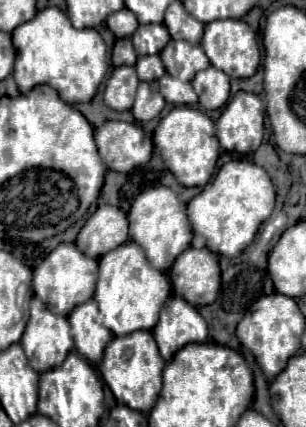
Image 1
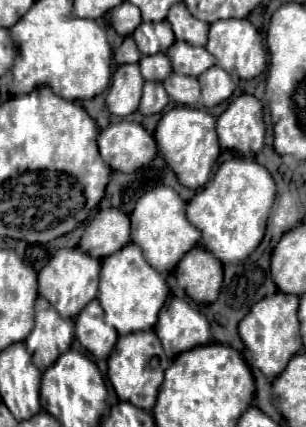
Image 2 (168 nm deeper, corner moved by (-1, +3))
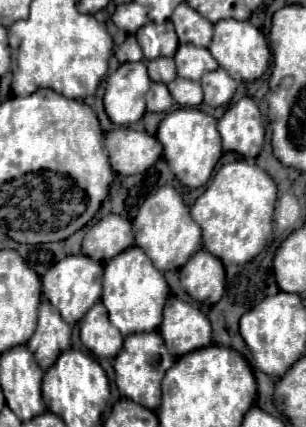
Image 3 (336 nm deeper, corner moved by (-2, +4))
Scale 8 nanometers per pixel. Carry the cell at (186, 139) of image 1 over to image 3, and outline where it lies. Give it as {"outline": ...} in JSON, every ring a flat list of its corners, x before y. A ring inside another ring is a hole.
{"outline":[[178,108,160,122,156,138,164,146,164,158,170,170,184,186,200,188,210,180,214,166,222,156,222,142,216,130,216,118,198,108]]}

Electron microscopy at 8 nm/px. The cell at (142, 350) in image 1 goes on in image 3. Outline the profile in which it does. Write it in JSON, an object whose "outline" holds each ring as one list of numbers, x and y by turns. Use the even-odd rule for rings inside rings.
{"outline":[[142,332,142,334,130,334,124,340,122,352,114,360,116,370,116,386,122,396,142,404,144,408,156,410,160,406,160,382,166,374,166,370,174,364,174,356,168,354,164,340,158,332]]}

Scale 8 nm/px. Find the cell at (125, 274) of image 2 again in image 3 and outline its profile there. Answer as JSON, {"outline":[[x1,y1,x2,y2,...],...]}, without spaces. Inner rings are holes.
{"outline":[[138,246,120,252,116,258,104,264,102,304,110,314,110,322,122,332,122,336,158,330,166,298,168,298,168,284,162,272,158,272,152,266,150,258]]}

